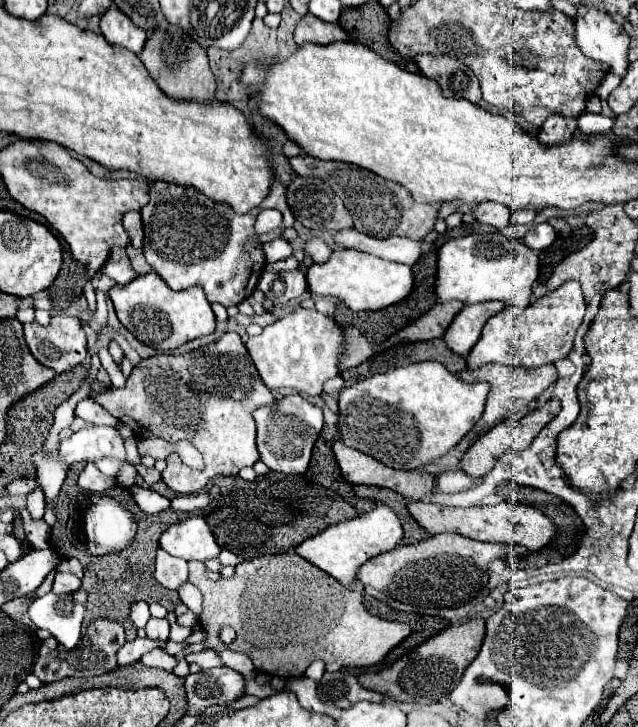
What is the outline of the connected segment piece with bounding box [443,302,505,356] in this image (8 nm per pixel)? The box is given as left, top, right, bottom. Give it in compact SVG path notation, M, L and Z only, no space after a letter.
M481 302L481 304L467 304L451 322L451 326L445 332L447 346L459 354L467 356L471 348L477 344L483 326L491 316L503 310L503 302Z

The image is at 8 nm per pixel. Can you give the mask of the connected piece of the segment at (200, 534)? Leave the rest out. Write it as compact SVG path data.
M191 516L183 522L169 526L161 534L159 544L171 556L179 556L187 562L191 560L205 562L217 558L221 552L221 546L213 538L213 532L209 530L207 522L201 516Z

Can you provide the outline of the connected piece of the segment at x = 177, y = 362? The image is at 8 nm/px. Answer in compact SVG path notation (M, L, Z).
M223 334L215 344L209 348L201 348L183 356L153 356L147 360L141 360L139 368L131 372L127 378L127 386L117 390L109 388L107 392L95 396L95 400L115 418L119 418L123 424L131 426L137 434L137 438L163 438L171 444L179 440L189 440L203 456L205 468L195 470L183 464L183 460L173 452L167 458L167 468L161 472L163 482L177 494L195 494L207 486L207 482L215 476L237 476L241 468L251 468L255 462L259 462L259 450L257 450L257 424L253 422L253 410L257 406L269 406L275 402L273 392L263 384L259 378L259 372L255 370L255 364L251 362L251 356L247 354L247 348L243 346L243 340L239 334Z

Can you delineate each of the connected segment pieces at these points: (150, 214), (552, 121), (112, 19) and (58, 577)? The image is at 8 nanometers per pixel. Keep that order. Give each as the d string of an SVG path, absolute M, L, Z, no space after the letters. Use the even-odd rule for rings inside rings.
M279 176L273 178L269 196L247 214L237 214L229 204L215 202L191 186L151 182L149 196L151 200L141 210L145 228L143 254L149 266L165 280L171 290L201 286L209 302L219 302L223 306L237 306L253 294L265 268L261 244L279 238L281 232L291 228L295 222L285 202L285 184ZM265 208L277 208L283 214L283 224L273 232L257 236L253 224L257 214ZM249 238L259 240L259 246L255 246L251 252L243 248Z
M549 116L541 126L541 134L537 136L543 146L561 146L569 142L575 134L577 120L563 118L563 116Z
M115 6L107 10L105 16L101 16L99 28L105 40L109 40L115 46L123 46L131 50L133 54L139 54L147 40L147 34L139 30L137 26L133 26L133 22L123 12L119 12Z
M55 572L55 584L53 584L55 594L73 594L79 588L81 588L81 580L75 574Z

